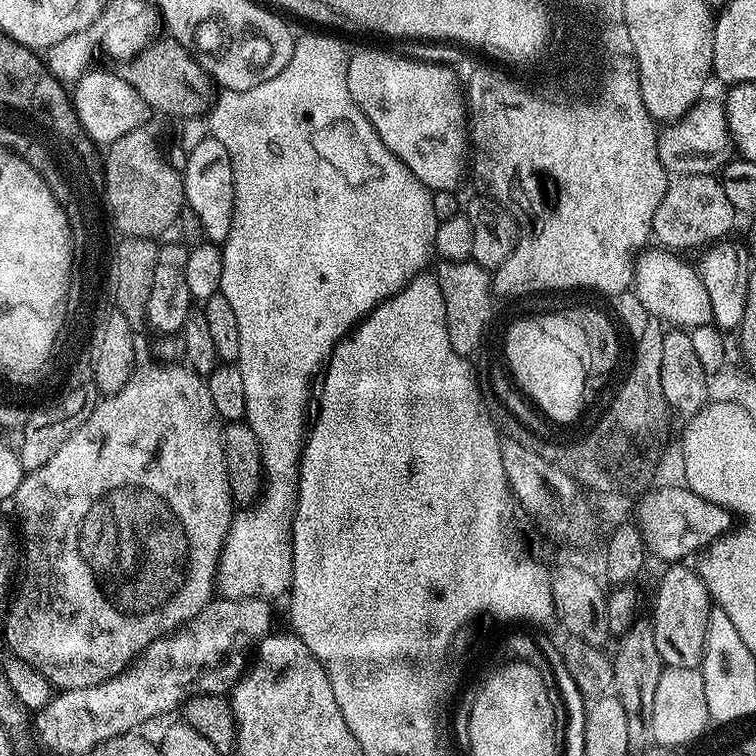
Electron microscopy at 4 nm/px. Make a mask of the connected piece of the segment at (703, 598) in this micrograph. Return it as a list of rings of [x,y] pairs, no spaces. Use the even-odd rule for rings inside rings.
[[[676,562],[660,576],[660,585],[656,588],[656,601],[652,604],[650,619],[654,630],[654,646],[658,646],[658,654],[665,665],[670,668],[699,668],[704,663],[704,643],[708,619],[714,607],[714,601],[708,595],[708,588],[700,579],[695,567],[687,568],[687,563]]]

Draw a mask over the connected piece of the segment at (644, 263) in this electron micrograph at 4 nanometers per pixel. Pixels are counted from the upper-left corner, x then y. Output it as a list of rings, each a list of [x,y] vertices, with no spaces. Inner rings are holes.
[[[652,248],[637,257],[633,276],[633,291],[646,306],[649,316],[656,316],[665,325],[680,330],[691,330],[712,323],[710,298],[697,269],[678,260],[675,253],[660,248]]]

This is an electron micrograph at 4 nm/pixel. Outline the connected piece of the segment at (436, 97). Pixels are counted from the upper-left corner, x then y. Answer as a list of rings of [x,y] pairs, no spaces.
[[[364,48],[349,55],[347,61],[350,98],[354,98],[384,145],[432,192],[459,189],[464,172],[466,176],[466,153],[470,148],[461,77],[459,80],[444,64],[407,60],[376,48]]]

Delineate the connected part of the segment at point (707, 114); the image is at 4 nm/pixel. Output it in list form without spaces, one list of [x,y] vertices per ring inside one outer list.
[[[702,98],[681,120],[669,123],[668,128],[658,135],[658,158],[670,174],[689,176],[690,174],[719,173],[720,169],[733,159],[734,143],[732,130],[728,125],[728,114],[724,100]]]

